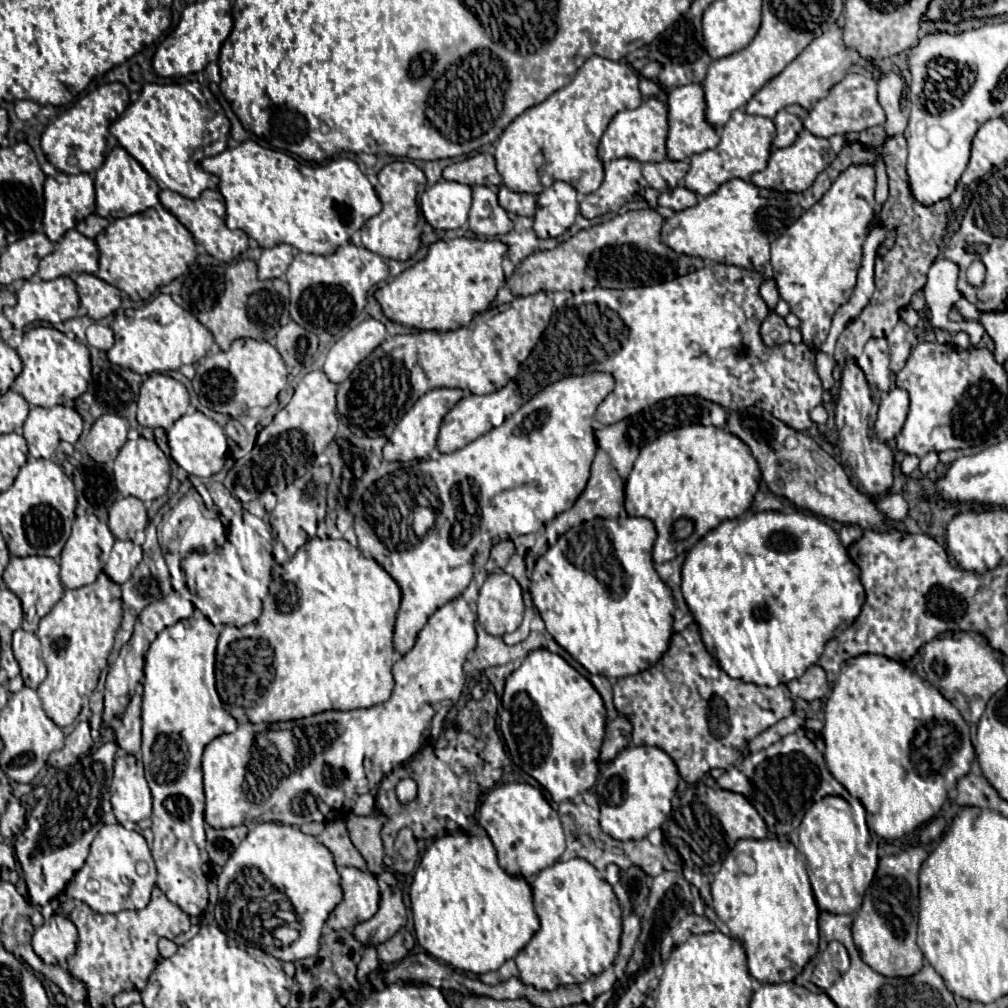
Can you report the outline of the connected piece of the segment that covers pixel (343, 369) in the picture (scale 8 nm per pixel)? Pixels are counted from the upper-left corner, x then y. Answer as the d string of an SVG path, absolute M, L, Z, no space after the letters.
M365 320L353 330L349 330L343 338L335 342L335 346L329 350L323 372L327 378L335 384L341 384L347 380L347 376L353 372L353 368L365 360L387 336L385 326L379 320Z

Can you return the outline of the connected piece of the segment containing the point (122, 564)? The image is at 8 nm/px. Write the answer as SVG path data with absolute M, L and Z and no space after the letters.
M115 540L111 556L105 564L105 574L113 582L123 584L131 578L139 560L141 560L141 546L133 544L131 540Z

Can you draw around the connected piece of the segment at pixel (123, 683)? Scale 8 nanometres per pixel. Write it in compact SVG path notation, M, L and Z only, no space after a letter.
M187 588L181 591L173 591L171 594L163 596L159 600L154 601L154 603L149 604L138 616L129 642L121 648L117 660L111 664L109 674L107 674L107 682L105 682L105 708L103 708L103 720L105 722L111 722L115 716L119 716L119 714L125 712L125 708L127 708L133 692L135 692L137 682L143 678L145 652L147 652L149 644L155 640L157 634L164 627L172 626L179 620L193 616L195 608L189 597L191 597L191 593Z

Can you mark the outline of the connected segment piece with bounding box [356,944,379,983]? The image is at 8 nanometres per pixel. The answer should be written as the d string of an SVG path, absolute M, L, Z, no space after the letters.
M371 944L365 945L365 953L363 954L363 960L359 962L359 966L357 966L357 973L356 978L359 981L359 983L373 970L377 970L379 968L379 960L377 960L377 951L376 948L371 946Z

